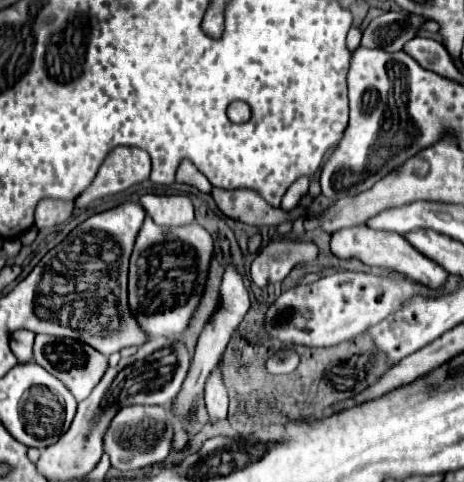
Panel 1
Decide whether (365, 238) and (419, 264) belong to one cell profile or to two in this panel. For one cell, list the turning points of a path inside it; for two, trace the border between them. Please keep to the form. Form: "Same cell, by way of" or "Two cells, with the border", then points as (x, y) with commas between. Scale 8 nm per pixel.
Same cell, by way of (391, 257)

